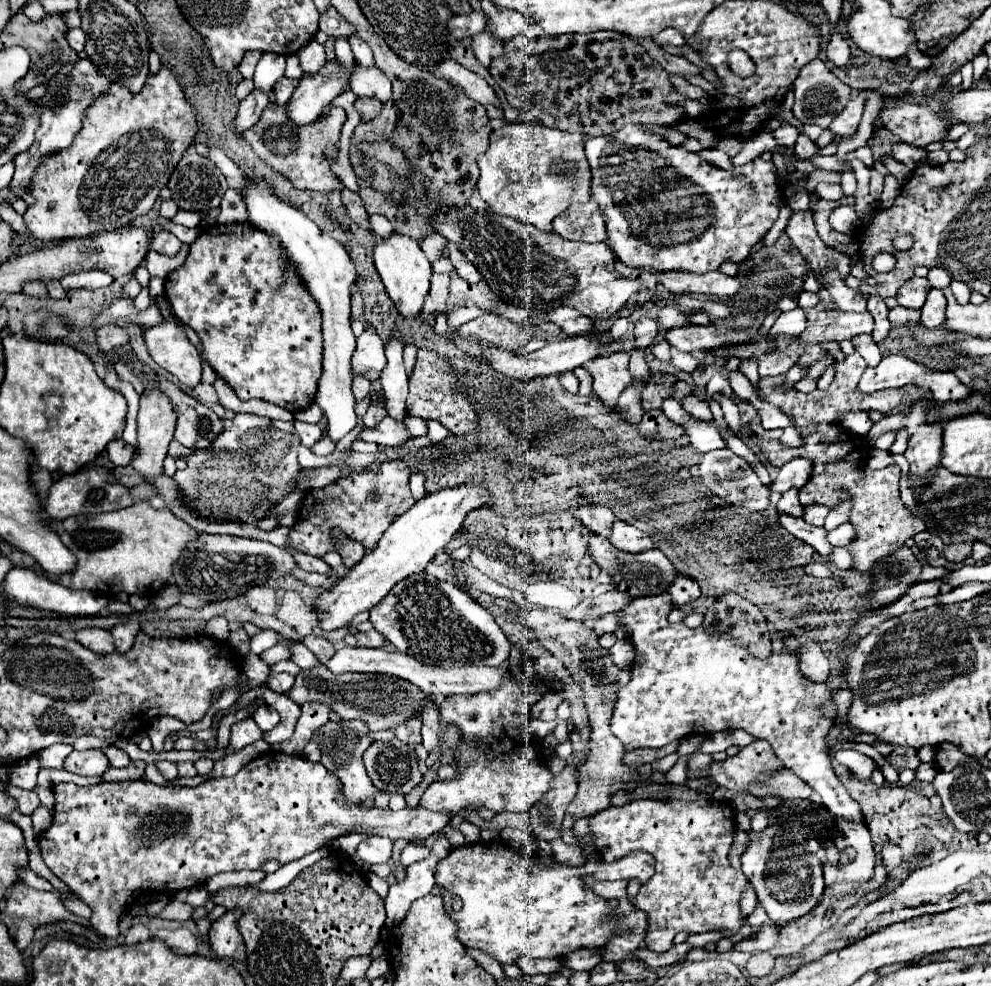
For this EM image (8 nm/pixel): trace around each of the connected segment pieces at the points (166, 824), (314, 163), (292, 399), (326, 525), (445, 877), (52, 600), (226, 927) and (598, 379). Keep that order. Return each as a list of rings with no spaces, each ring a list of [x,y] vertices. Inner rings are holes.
[[[270,750],[248,762],[238,774],[230,778],[208,780],[194,788],[158,786],[146,780],[132,782],[104,782],[96,786],[56,784],[54,788],[54,822],[38,836],[38,846],[46,866],[70,886],[92,910],[92,926],[108,938],[120,934],[116,916],[120,916],[140,892],[172,894],[206,884],[208,878],[220,872],[258,870],[268,860],[288,864],[316,848],[326,846],[330,840],[346,834],[374,834],[394,840],[426,840],[440,832],[448,820],[448,812],[430,812],[424,808],[404,808],[392,812],[390,808],[362,808],[346,800],[342,782],[334,778],[322,764],[314,764],[300,756],[290,756]]]
[[[272,104],[262,112],[262,118],[250,130],[244,132],[244,138],[246,142],[250,142],[254,152],[266,160],[266,164],[270,164],[286,178],[290,178],[296,188],[330,192],[330,190],[342,190],[344,184],[330,170],[330,160],[326,158],[324,150],[328,146],[340,150],[338,144],[340,144],[340,132],[344,122],[346,122],[346,112],[342,108],[332,108],[324,116],[316,118],[312,124],[298,126],[288,118],[286,106]]]
[[[250,222],[208,226],[190,246],[186,262],[168,274],[164,296],[174,316],[198,334],[204,360],[240,400],[258,398],[290,412],[304,410],[314,402],[322,374],[322,318],[298,266],[288,258],[276,234],[256,230]]]
[[[394,460],[394,462],[384,462],[376,476],[368,476],[368,472],[362,472],[341,478],[322,490],[308,490],[302,498],[298,520],[288,534],[290,548],[322,558],[326,552],[336,548],[334,542],[330,540],[330,530],[340,528],[352,540],[358,540],[366,550],[374,550],[380,536],[394,522],[394,518],[404,514],[416,502],[410,492],[408,478],[410,478],[410,468],[406,466],[406,462]],[[368,482],[372,482],[372,486],[380,492],[380,500],[376,502],[368,500]]]
[[[476,842],[460,848],[452,848],[446,858],[436,864],[436,884],[442,886],[442,900],[444,910],[456,922],[460,942],[466,948],[478,948],[486,954],[494,956],[500,964],[514,964],[520,956],[532,958],[564,958],[578,948],[600,950],[616,930],[616,918],[608,920],[614,902],[608,902],[592,892],[590,886],[584,884],[586,876],[596,880],[640,880],[648,882],[654,874],[654,858],[646,852],[630,852],[628,856],[620,858],[618,862],[600,862],[598,856],[592,852],[588,854],[586,866],[570,868],[560,862],[552,866],[546,864],[550,858],[536,858],[528,860],[520,850],[510,848],[504,842]],[[458,896],[462,900],[462,908],[454,910],[452,898]]]
[[[12,568],[4,580],[2,592],[6,592],[6,596],[12,602],[34,606],[40,610],[52,610],[62,616],[94,616],[108,606],[108,600],[104,596],[98,596],[88,590],[68,590],[68,588],[60,586],[58,582],[44,578],[42,574],[38,576],[38,572],[34,572],[30,568]]]
[[[228,910],[224,916],[212,922],[210,928],[210,946],[218,958],[236,958],[236,960],[246,960],[246,946],[244,940],[238,932],[238,918],[244,912],[238,910]]]
[[[618,352],[608,358],[594,358],[584,366],[594,378],[594,394],[610,410],[618,408],[618,396],[634,384],[634,376],[628,370],[628,360],[630,354]]]

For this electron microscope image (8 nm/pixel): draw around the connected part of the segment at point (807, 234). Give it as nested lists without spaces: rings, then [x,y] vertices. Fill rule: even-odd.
[[[804,210],[804,212],[796,212],[790,220],[788,220],[788,226],[786,226],[786,234],[792,238],[792,242],[796,244],[796,248],[800,250],[800,254],[806,258],[806,262],[810,264],[812,272],[816,274],[816,278],[822,282],[822,286],[830,292],[830,298],[840,306],[840,310],[844,312],[864,312],[866,310],[866,298],[854,290],[850,290],[846,284],[844,284],[844,278],[850,274],[850,256],[846,254],[840,254],[836,252],[834,248],[828,248],[818,232],[816,232],[816,224],[814,224],[814,218],[812,218],[812,212]]]

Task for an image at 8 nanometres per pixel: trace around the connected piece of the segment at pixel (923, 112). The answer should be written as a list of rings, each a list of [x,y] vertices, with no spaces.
[[[900,98],[886,100],[884,110],[878,116],[878,124],[900,136],[902,142],[918,148],[942,142],[950,130],[950,120],[942,118],[930,106],[902,102]]]

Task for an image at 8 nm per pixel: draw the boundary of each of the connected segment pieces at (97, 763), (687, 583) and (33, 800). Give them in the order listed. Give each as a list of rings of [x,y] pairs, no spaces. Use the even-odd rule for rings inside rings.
[[[84,750],[84,752],[72,752],[66,758],[68,772],[80,774],[80,776],[100,776],[110,768],[110,762],[102,750]]]
[[[678,576],[674,580],[674,586],[670,586],[670,598],[676,606],[684,606],[684,604],[692,604],[694,600],[700,598],[700,586],[686,576]]]
[[[8,784],[8,788],[4,792],[16,800],[16,810],[20,814],[30,816],[40,806],[40,800],[38,800],[38,796],[32,790],[20,790],[20,788]]]

